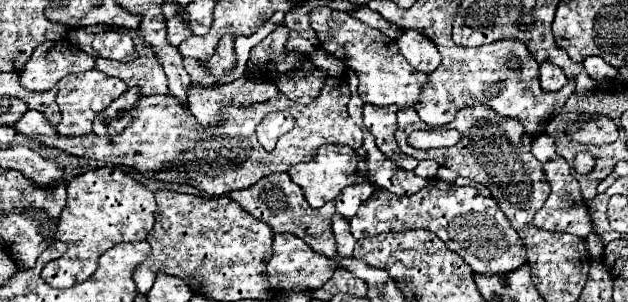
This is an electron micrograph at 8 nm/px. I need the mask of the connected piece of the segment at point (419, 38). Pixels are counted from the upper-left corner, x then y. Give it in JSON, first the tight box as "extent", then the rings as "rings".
{"extent":[396,29,440,73],"rings":[[[404,29],[396,43],[400,47],[400,53],[406,57],[406,61],[412,67],[416,67],[424,73],[432,73],[434,69],[438,69],[440,53],[438,53],[434,41],[428,39],[422,31]]]}

